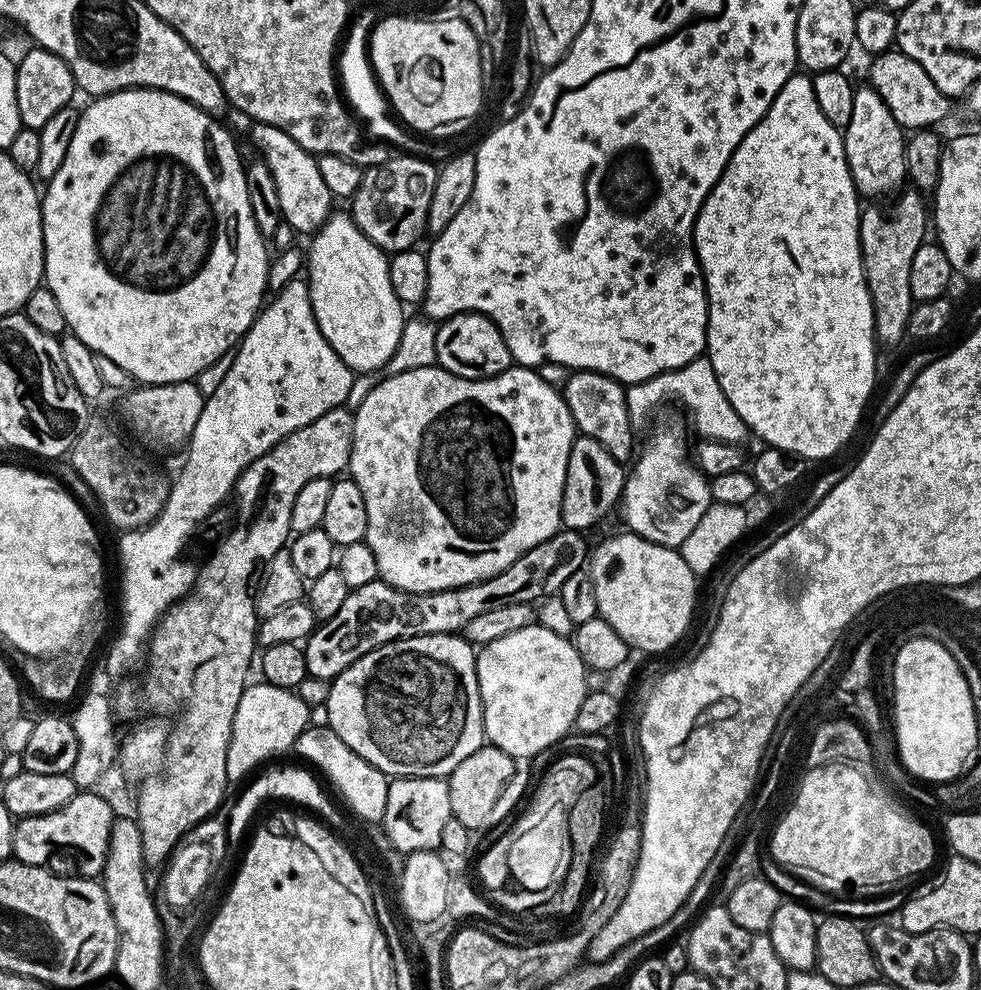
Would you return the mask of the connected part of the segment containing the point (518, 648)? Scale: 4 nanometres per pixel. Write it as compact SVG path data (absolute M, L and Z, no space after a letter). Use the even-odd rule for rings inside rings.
M539 622L483 645L476 669L487 743L514 758L536 756L551 744L559 745L573 731L578 706L590 691L589 673L571 639L546 630Z

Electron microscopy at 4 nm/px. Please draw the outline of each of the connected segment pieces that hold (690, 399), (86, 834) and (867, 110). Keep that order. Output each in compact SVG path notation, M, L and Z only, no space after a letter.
M701 354L698 356L695 356L694 359L689 362L686 366L682 366L681 368L676 368L672 372L663 372L660 376L655 376L654 378L650 378L646 382L642 382L641 384L633 384L631 387L629 387L626 391L626 406L628 407L628 413L630 414L630 418L632 419L633 425L640 426L640 423L643 422L644 419L647 418L648 415L651 414L652 411L655 410L656 404L662 404L666 400L670 399L671 396L673 396L674 399L677 400L678 403L681 404L682 407L685 408L686 411L688 411L687 419L690 421L692 419L691 427L694 429L696 427L697 437L700 438L711 438L714 440L724 440L728 444L738 444L743 445L745 443L744 439L749 439L750 433L748 431L748 427L746 426L746 422L742 422L742 418L738 418L738 410L734 410L734 406L730 406L730 398L726 398L726 394L722 394L722 386L718 386L718 374L714 374L714 366L710 366L710 362L708 361L707 355Z
M92 790L77 791L66 806L54 810L50 814L22 816L15 821L12 829L12 856L24 864L49 863L55 848L65 848L72 852L76 859L79 875L85 878L96 878L104 871L106 854L108 853L108 835L112 833L114 817L110 806Z
M869 86L856 88L854 114L850 114L850 122L842 129L842 135L848 169L852 180L856 183L856 191L861 197L880 196L876 198L884 198L895 193L901 187L900 183L905 183L906 132L895 120L886 102L875 89Z

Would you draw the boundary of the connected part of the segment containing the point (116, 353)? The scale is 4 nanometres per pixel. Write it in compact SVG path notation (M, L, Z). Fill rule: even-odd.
M127 88L121 92L112 92L109 96L95 97L76 117L76 125L70 138L70 146L66 150L66 158L62 158L62 166L58 166L58 174L54 174L52 180L47 181L46 187L42 192L42 211L44 214L44 279L43 283L58 298L58 306L62 306L62 314L68 323L67 331L73 336L82 338L86 346L96 354L106 354L110 362L115 362L117 366L122 366L132 375L133 381L141 385L149 384L173 384L183 380L192 380L196 378L199 372L204 372L219 356L227 357L244 339L248 332L248 327L256 321L256 315L260 313L262 305L266 300L266 293L269 291L267 284L268 266L270 253L269 245L266 243L266 237L258 230L254 222L254 210L250 210L250 194L248 193L248 178L245 165L240 165L240 152L236 149L236 144L232 141L232 136L226 129L220 125L221 121L215 116L209 116L198 106L194 106L188 100L183 100L180 96L175 96L169 92L163 92L157 88Z

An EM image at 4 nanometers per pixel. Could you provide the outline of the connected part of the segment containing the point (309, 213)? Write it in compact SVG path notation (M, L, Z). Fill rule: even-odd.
M253 123L251 127L248 136L252 139L253 146L260 151L257 152L259 159L263 160L264 165L270 170L274 186L278 190L283 223L292 227L292 231L297 234L315 234L334 212L334 197L326 182L322 182L319 159L302 150L302 146L298 146L298 142L290 138L290 134L278 130L278 126Z

